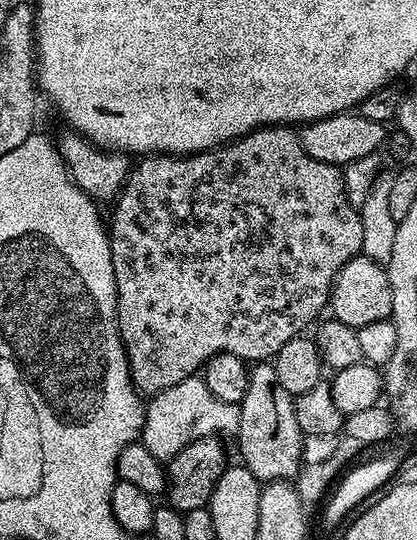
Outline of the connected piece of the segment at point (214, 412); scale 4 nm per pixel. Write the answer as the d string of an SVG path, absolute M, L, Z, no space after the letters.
M194 375L175 383L175 387L167 387L161 393L152 394L151 400L145 406L145 422L139 441L147 447L147 451L151 451L151 455L165 463L195 439L226 435L225 433L236 434L240 414L240 405L215 399L215 395L207 391L204 376Z

